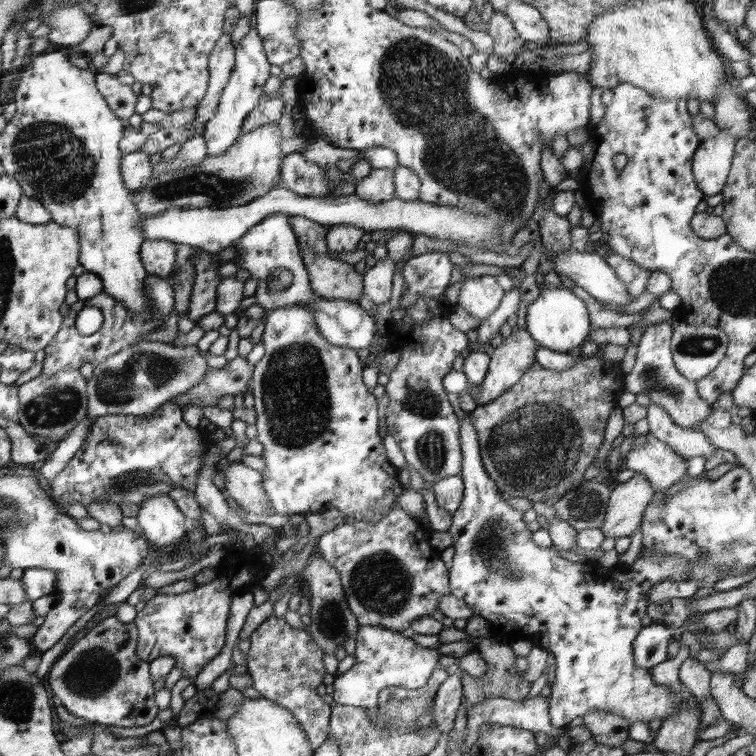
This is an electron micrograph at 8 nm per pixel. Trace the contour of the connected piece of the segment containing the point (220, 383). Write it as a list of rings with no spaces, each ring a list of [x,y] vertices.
[[[236,357],[229,361],[224,369],[211,367],[204,379],[190,387],[184,393],[172,398],[171,402],[178,406],[216,405],[225,394],[231,397],[245,395],[249,391],[250,379],[254,375],[254,366],[248,364],[246,357]]]

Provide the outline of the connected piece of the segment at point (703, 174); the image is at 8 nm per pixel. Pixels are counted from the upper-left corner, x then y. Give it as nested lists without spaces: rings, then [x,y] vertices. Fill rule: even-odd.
[[[721,130],[714,137],[701,140],[692,160],[692,171],[706,197],[725,189],[736,150],[737,138],[730,131]]]

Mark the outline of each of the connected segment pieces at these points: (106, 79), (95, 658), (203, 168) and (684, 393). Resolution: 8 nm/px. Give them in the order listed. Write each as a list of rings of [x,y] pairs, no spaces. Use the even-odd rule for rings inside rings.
[[[97,72],[97,88],[109,103],[110,110],[122,120],[129,119],[136,111],[138,100],[130,85],[121,83],[117,75]]]
[[[113,615],[98,623],[71,648],[64,650],[46,675],[57,704],[62,705],[70,715],[83,718],[89,724],[126,728],[149,725],[159,711],[155,702],[156,691],[153,688],[152,675],[149,674],[150,661],[137,654],[139,636],[140,632],[134,622],[120,622]]]
[[[270,122],[252,130],[250,134],[239,136],[237,141],[230,146],[226,153],[218,157],[206,157],[202,162],[194,165],[188,165],[188,168],[168,169],[158,176],[153,175],[150,181],[137,192],[132,191],[134,195],[134,207],[142,210],[142,216],[149,218],[155,214],[164,213],[170,208],[214,208],[228,209],[233,207],[245,206],[246,204],[257,201],[258,198],[270,193],[270,190],[276,189],[280,177],[282,177],[282,159],[286,157],[281,150],[282,134],[278,122]]]
[[[660,322],[645,329],[642,340],[638,344],[634,368],[625,376],[624,386],[628,392],[635,395],[642,392],[647,394],[651,402],[660,404],[678,426],[685,429],[698,428],[698,424],[702,424],[712,414],[714,404],[711,405],[700,397],[697,381],[686,378],[676,368],[671,348],[673,327],[669,323]]]

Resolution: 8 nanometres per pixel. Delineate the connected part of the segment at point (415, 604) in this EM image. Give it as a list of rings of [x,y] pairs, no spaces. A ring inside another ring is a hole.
[[[390,508],[376,524],[351,518],[320,537],[316,543],[318,553],[340,573],[346,601],[358,619],[358,626],[378,625],[400,633],[410,630],[418,617],[432,616],[431,613],[438,609],[438,601],[452,587],[448,586],[448,566],[440,558],[441,552],[430,545],[430,536],[431,531],[404,510]]]

